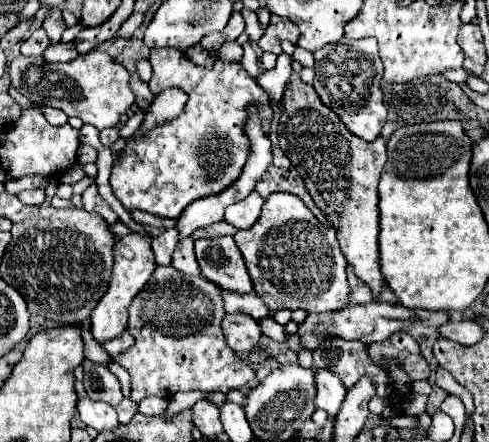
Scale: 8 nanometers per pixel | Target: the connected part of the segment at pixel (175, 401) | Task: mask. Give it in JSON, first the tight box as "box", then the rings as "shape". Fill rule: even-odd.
{"box":[165,391,205,417],"shape":[[[203,391],[177,393],[177,395],[175,395],[175,397],[169,401],[169,407],[167,407],[165,415],[167,415],[167,417],[173,417],[175,413],[179,413],[179,411],[183,411],[183,409],[193,407],[193,403],[195,403],[195,401],[199,401],[199,399],[205,399],[205,397],[203,397]]]}

